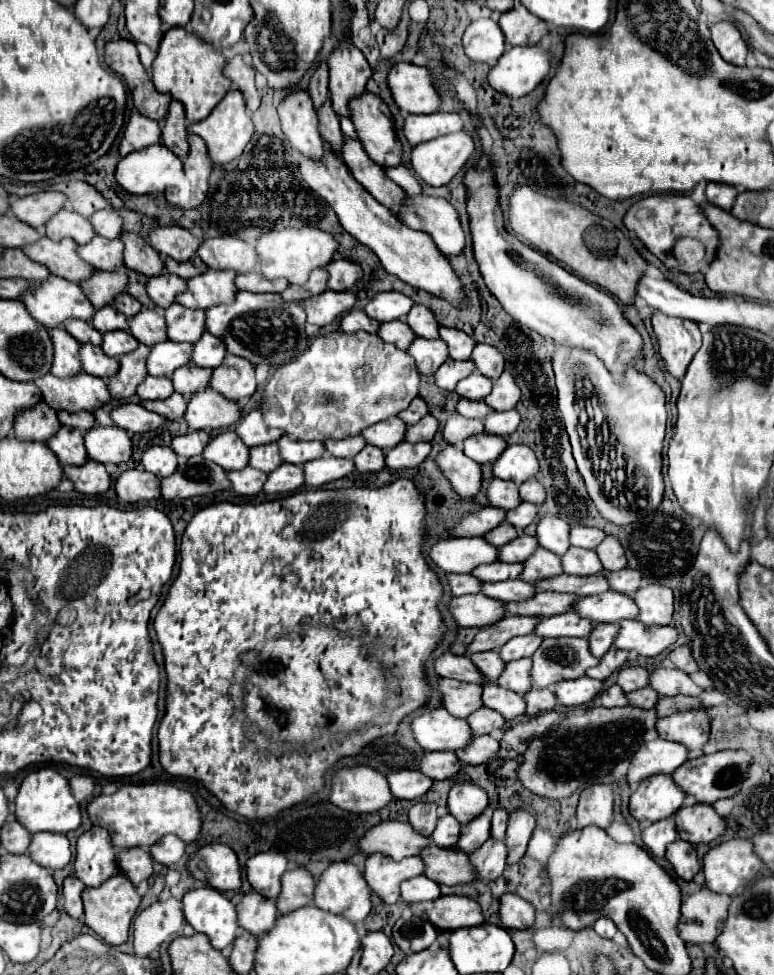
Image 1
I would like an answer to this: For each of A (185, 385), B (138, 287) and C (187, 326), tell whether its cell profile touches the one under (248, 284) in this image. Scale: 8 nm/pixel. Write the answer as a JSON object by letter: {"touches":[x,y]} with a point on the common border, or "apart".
{"A":"apart","B":"apart","C":"apart"}

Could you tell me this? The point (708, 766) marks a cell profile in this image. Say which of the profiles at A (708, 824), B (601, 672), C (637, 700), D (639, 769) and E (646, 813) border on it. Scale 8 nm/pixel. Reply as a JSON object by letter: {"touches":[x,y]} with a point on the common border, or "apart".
{"A":{"touches":[705,802]},"B":"apart","C":"apart","D":{"touches":[680,766]},"E":{"touches":[679,786]}}

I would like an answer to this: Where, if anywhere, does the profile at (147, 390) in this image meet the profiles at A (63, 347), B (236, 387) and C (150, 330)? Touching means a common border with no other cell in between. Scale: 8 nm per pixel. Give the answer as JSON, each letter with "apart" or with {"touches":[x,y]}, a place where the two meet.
{"A":"apart","B":"apart","C":"apart"}

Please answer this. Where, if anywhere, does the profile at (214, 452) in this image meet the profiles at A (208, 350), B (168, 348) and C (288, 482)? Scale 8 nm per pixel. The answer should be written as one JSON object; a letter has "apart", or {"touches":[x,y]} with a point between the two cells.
{"A":"apart","B":"apart","C":"apart"}

